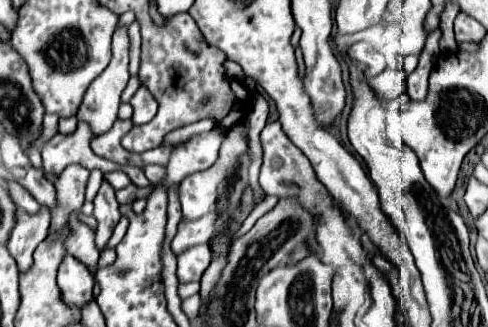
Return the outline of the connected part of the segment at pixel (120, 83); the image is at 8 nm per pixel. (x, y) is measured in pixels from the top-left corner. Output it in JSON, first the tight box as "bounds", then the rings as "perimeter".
{"bounds":[77,29,129,137],"perimeter":[[[117,29],[115,35],[113,35],[113,59],[109,63],[109,67],[89,85],[87,93],[85,93],[85,99],[77,111],[77,119],[83,121],[83,123],[89,123],[89,129],[93,131],[93,137],[97,135],[103,135],[105,131],[111,129],[111,125],[115,123],[117,119],[117,109],[121,105],[119,97],[129,81],[129,71],[127,71],[127,65],[129,65],[129,55],[127,55],[127,47],[129,47],[129,39],[127,39],[127,29]]]}

